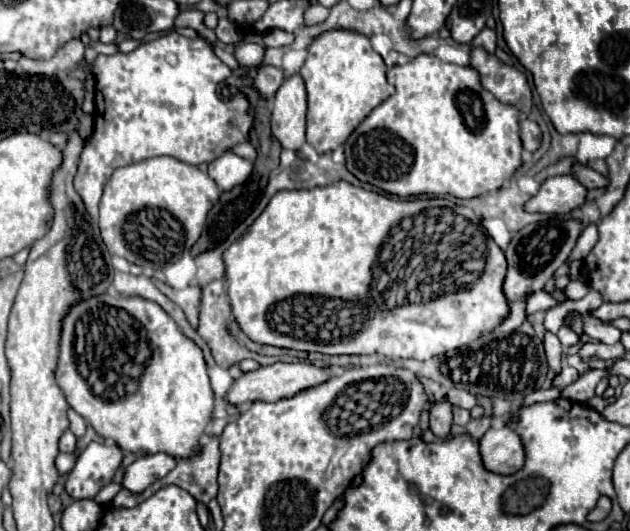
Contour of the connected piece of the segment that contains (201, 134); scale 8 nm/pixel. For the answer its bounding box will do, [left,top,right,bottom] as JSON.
[74,32,252,216]

